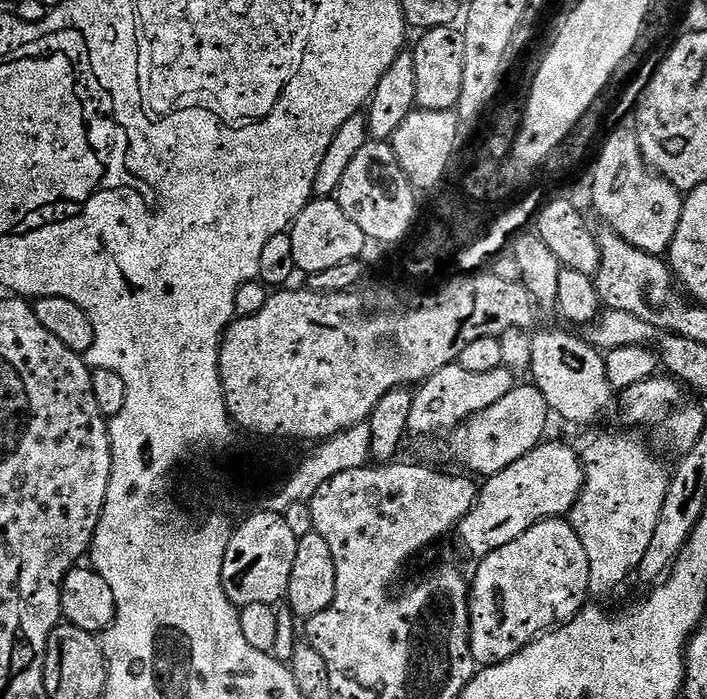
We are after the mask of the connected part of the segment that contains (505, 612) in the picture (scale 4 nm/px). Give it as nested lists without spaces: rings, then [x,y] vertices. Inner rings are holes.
[[[564,518],[540,520],[512,542],[479,561],[466,596],[472,621],[468,648],[477,665],[497,664],[522,650],[542,632],[568,623],[589,599],[590,566],[582,542]]]

